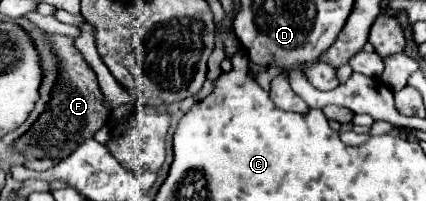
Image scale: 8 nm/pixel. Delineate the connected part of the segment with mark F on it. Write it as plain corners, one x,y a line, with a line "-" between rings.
54,34
52,36
52,46
60,58
62,66
62,76
52,92
52,100
48,110
40,116
40,120
32,126
30,132
26,132
18,142
16,150
22,152
26,158
66,158
82,140
92,138
96,130
100,130
108,116
110,110
104,106
104,96
100,92
100,86
96,82
94,70
84,62
82,54
74,48
74,40
68,36

